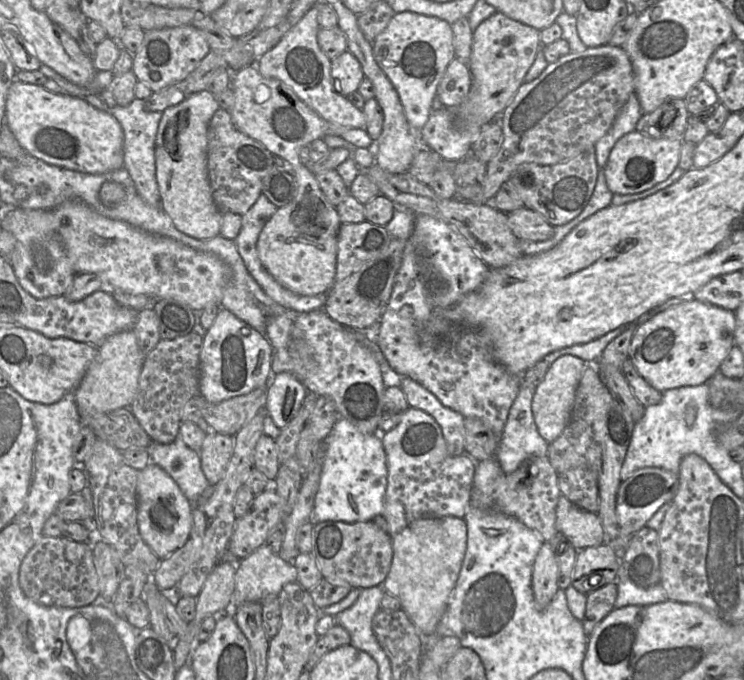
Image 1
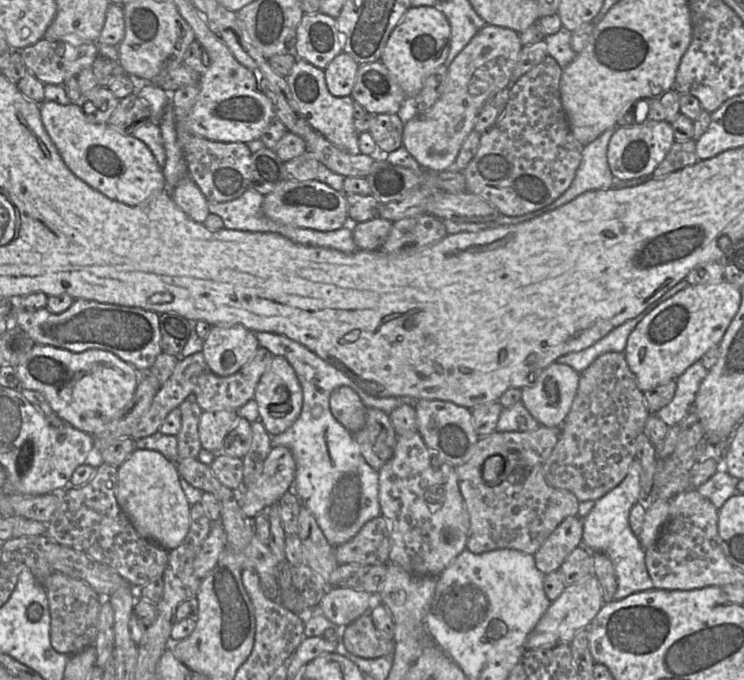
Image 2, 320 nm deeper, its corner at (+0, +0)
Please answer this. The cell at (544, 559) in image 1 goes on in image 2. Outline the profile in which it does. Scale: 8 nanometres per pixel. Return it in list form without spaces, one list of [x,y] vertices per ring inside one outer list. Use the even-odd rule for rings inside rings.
[[[565,518],[533,554],[537,569],[544,575],[559,570],[568,555],[582,545],[582,532],[582,518]]]

